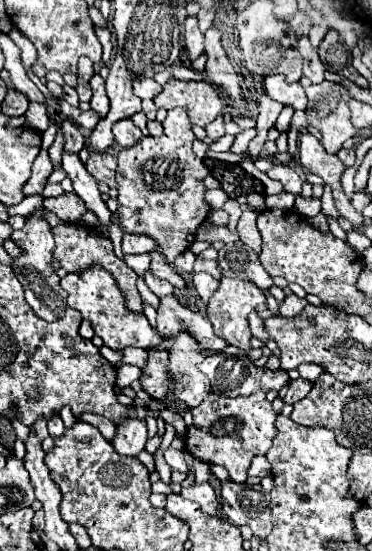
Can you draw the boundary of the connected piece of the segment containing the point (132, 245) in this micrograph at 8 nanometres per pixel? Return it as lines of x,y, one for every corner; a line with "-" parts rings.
124,232
124,238
122,238
124,254
144,254
144,252
150,252
154,248
156,248
156,244
154,244
152,238
142,236
142,234

